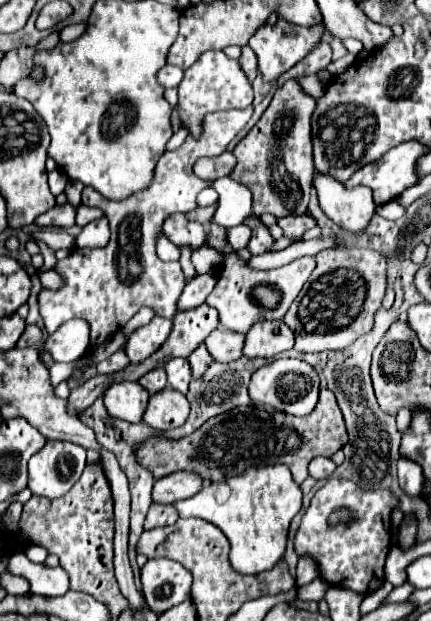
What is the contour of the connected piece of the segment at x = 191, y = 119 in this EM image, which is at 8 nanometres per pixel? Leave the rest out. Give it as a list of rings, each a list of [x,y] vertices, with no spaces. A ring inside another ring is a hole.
[[[223,51],[203,53],[195,65],[185,71],[185,77],[179,87],[179,117],[189,133],[201,133],[201,119],[219,109],[243,109],[253,103],[253,89],[247,75],[241,71],[239,61],[229,59]]]

